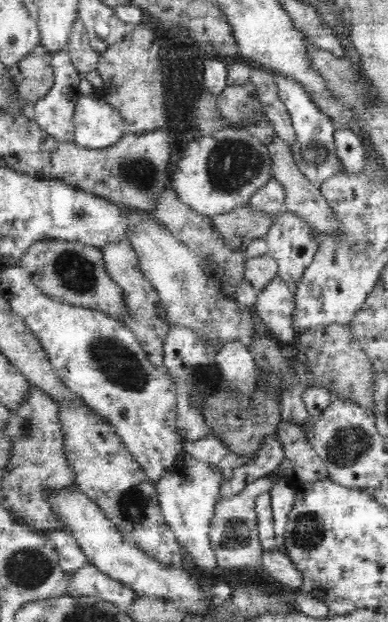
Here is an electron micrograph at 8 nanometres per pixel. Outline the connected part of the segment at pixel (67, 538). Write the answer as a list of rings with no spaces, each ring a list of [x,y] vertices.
[[[54,528],[54,530],[35,530],[42,537],[46,537],[55,546],[59,555],[59,563],[64,573],[71,577],[78,570],[88,564],[85,553],[81,550],[76,537],[69,528]]]

